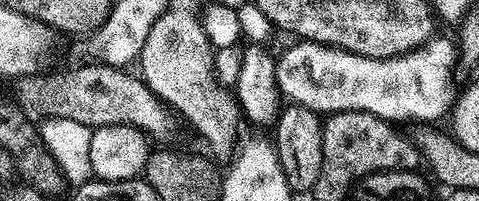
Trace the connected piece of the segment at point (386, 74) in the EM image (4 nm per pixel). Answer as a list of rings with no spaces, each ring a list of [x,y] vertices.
[[[430,37],[424,45],[416,47],[414,51],[409,51],[405,55],[396,55],[390,59],[372,59],[371,57],[363,57],[359,53],[351,53],[344,51],[338,47],[328,47],[326,43],[310,43],[308,41],[294,42],[294,47],[289,47],[280,56],[276,56],[275,62],[277,65],[277,87],[281,90],[282,96],[290,104],[306,107],[318,113],[332,113],[335,111],[366,111],[380,119],[388,119],[394,125],[401,125],[404,119],[418,119],[416,122],[421,125],[429,125],[434,121],[433,119],[441,119],[450,114],[451,108],[455,102],[455,90],[453,91],[453,66],[459,63],[459,47],[452,39],[437,39],[438,37]]]

